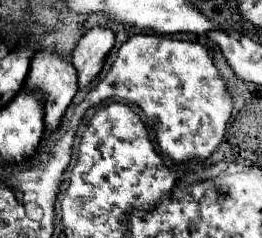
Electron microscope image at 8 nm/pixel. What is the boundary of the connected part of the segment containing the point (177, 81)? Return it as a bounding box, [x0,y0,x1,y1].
[87,35,233,161]

